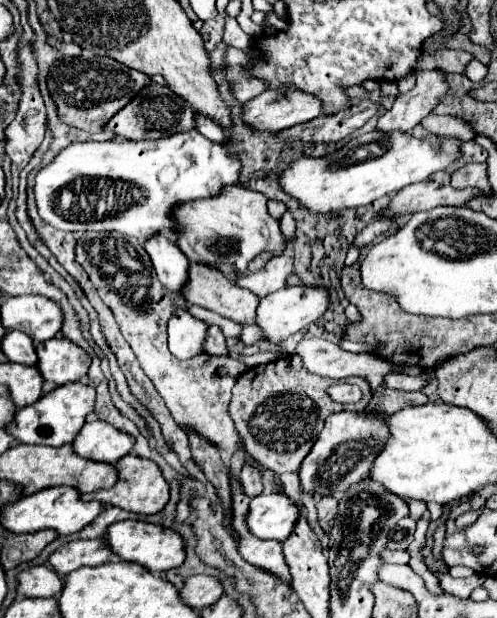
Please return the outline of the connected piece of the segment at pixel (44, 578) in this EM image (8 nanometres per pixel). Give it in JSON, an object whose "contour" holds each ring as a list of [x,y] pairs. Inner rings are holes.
{"contour":[[[47,565],[29,567],[17,575],[17,595],[19,597],[59,597],[61,577],[53,573]]]}

